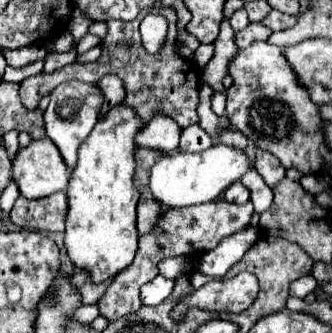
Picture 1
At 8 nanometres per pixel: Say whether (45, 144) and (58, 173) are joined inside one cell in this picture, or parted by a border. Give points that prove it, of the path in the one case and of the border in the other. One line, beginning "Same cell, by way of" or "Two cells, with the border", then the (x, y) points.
Same cell, by way of (54, 158)

